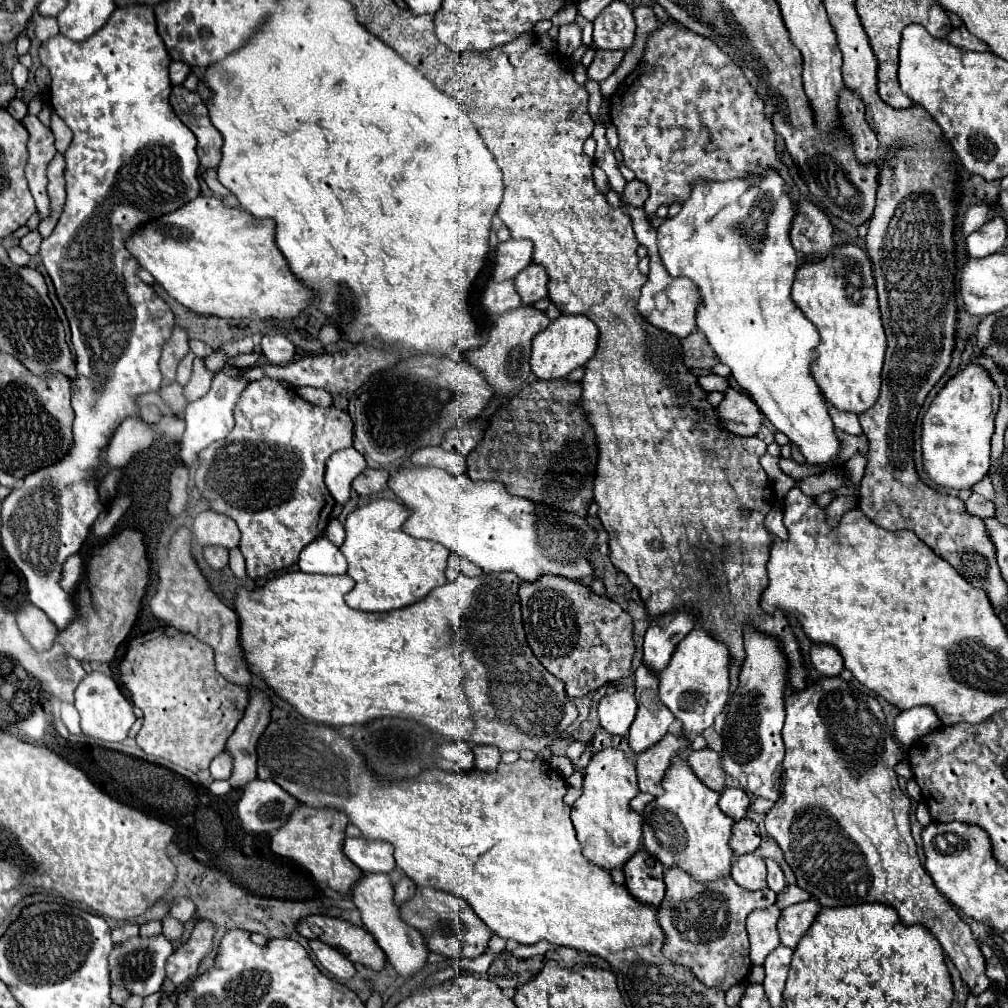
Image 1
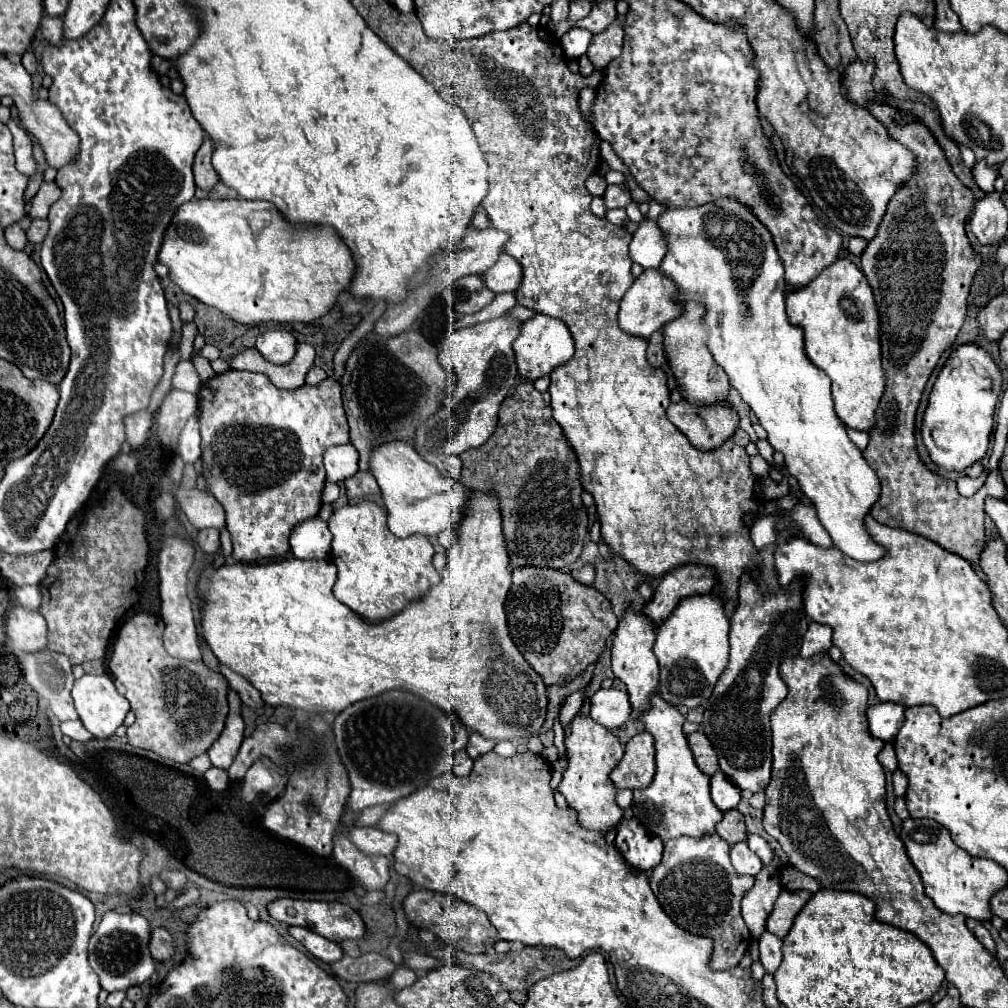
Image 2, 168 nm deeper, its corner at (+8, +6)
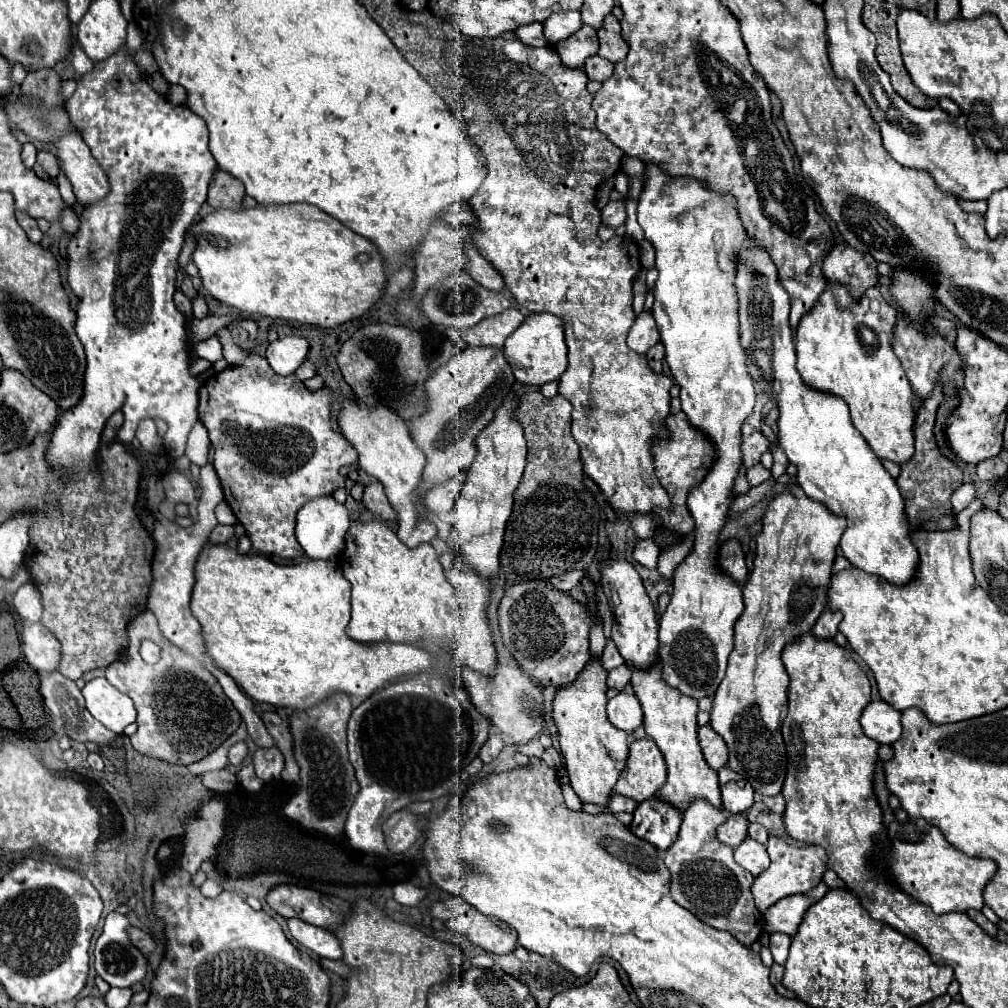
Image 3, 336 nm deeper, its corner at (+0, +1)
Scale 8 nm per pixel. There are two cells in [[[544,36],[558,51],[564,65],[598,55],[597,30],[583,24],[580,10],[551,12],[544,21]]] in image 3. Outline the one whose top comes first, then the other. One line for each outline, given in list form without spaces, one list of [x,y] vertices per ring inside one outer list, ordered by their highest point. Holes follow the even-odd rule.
[[[580,10],[551,12],[544,21],[544,36],[552,46],[567,39],[583,26]]]
[[[583,24],[579,31],[554,45],[561,62],[569,65],[571,61],[587,61],[590,56],[598,55],[600,47],[597,30]]]

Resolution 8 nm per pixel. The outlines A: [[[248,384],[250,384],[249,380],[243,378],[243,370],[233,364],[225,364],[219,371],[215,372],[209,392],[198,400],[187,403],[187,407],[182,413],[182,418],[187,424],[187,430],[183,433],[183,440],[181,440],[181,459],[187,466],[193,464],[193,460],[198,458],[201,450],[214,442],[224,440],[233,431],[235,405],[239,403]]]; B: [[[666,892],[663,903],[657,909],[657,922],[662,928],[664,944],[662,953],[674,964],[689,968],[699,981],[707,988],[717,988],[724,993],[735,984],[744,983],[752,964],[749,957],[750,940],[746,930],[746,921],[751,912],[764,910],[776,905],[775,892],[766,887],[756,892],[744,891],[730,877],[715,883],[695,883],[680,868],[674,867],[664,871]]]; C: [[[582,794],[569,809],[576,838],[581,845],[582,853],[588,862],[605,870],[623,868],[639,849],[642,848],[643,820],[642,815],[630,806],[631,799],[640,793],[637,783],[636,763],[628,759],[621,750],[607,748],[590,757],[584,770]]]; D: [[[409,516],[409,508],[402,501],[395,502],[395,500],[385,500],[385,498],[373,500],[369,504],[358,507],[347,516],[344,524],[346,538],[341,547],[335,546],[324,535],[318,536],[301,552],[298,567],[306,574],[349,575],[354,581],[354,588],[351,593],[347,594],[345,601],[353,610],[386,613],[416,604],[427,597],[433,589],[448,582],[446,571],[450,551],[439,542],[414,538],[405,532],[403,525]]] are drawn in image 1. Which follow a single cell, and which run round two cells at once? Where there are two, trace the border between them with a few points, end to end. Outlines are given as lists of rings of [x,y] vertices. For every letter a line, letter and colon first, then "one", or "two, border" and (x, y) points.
A: one
B: one
C: one
D: two, border (339, 547), (338, 549), (346, 561), (347, 574)

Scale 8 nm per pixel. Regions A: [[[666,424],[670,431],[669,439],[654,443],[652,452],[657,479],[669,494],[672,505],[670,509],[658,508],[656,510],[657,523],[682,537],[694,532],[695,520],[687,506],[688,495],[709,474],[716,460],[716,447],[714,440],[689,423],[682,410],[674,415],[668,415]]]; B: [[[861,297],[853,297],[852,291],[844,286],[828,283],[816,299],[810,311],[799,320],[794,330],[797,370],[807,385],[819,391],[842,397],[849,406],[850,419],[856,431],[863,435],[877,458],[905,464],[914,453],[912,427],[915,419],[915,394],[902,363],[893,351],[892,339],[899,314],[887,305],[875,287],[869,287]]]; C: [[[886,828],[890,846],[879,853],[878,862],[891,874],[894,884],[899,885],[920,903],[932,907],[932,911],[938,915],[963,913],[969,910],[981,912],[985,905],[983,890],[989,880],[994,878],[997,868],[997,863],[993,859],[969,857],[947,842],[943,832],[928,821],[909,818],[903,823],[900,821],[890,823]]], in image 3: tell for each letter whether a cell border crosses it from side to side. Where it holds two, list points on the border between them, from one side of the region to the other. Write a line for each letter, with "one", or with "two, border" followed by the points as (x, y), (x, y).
A: one
B: one
C: one

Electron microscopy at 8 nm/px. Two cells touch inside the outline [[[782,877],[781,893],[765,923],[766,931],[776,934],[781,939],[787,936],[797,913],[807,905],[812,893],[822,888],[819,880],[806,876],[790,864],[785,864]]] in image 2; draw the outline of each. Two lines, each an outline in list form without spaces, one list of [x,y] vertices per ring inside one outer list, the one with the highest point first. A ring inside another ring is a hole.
[[[785,864],[784,869],[782,869],[782,877],[782,889],[807,890],[815,893],[822,888],[819,880],[812,878],[812,876],[806,876],[790,864]]]
[[[782,889],[777,897],[773,910],[767,917],[766,931],[771,932],[783,939],[787,936],[789,929],[794,924],[797,913],[807,905],[812,897],[812,892],[807,890]]]

